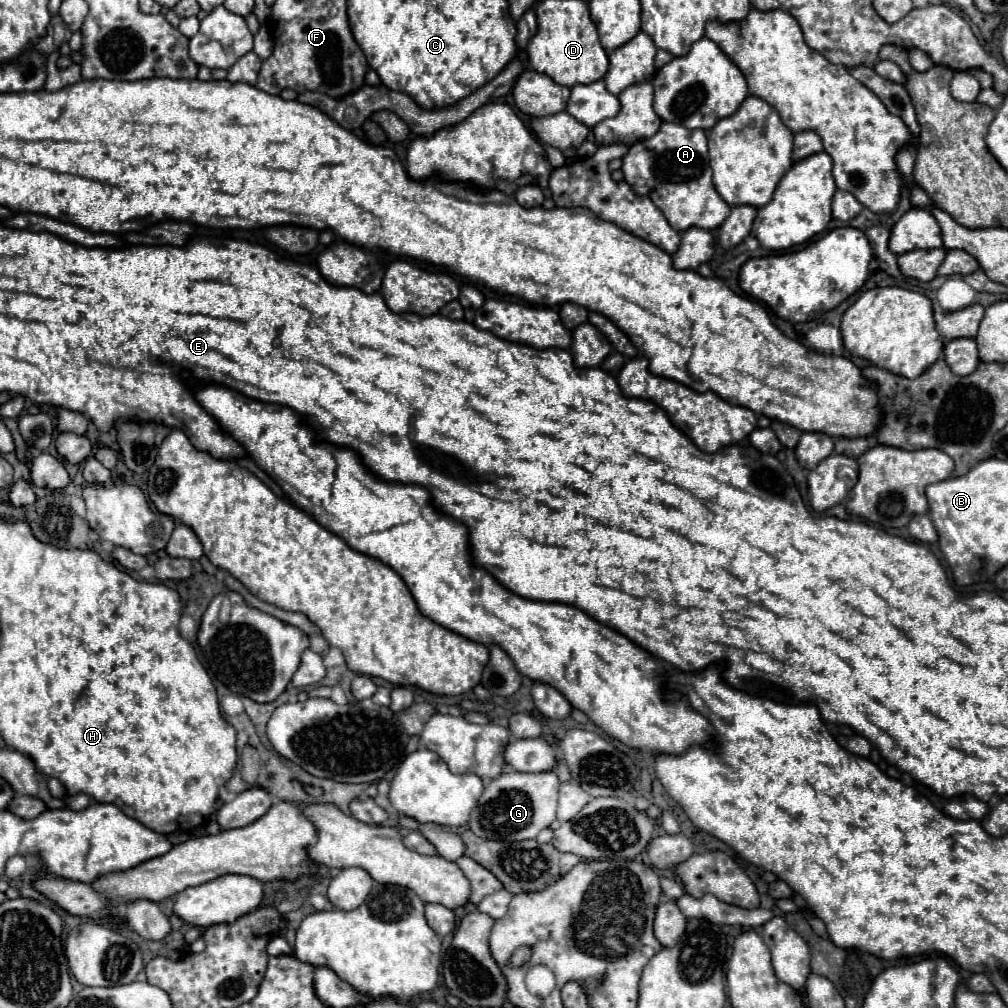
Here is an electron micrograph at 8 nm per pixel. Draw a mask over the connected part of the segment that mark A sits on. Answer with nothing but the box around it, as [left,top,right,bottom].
[621,123,731,233]

